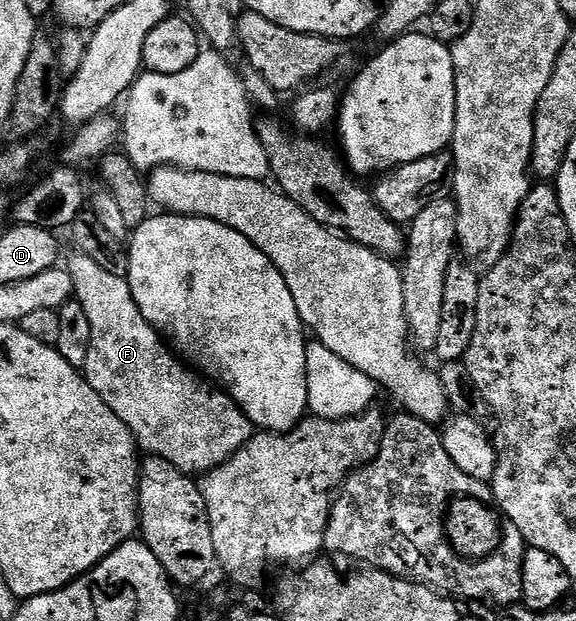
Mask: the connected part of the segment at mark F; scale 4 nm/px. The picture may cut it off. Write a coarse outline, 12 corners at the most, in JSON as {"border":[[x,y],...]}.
{"border":[[68,268],[84,376],[143,454],[211,473],[256,432],[150,326],[127,278]]}

